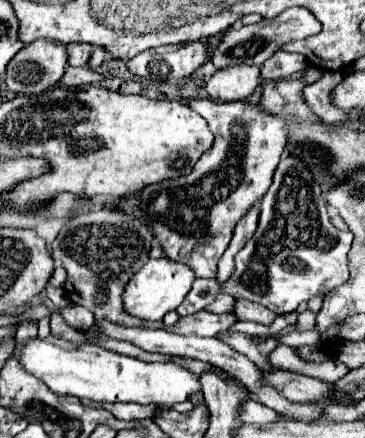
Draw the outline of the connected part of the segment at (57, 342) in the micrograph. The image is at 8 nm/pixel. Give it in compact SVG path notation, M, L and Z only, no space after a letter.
M52 334L44 340L24 340L18 362L26 372L44 380L44 384L58 396L76 396L80 400L88 398L94 402L174 406L188 400L192 392L200 390L198 378L174 362L142 362L138 358L106 350L98 344L76 344Z

